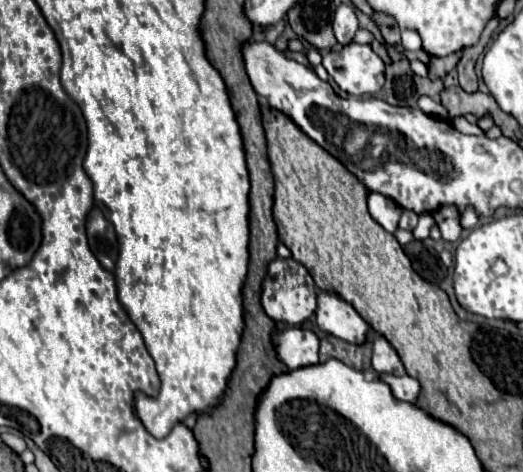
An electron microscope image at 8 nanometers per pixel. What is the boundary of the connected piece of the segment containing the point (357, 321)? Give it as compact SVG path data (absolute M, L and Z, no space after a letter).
M321 291L317 305L317 325L339 337L347 343L365 343L365 335L369 335L369 325L361 319L361 315L335 293Z

